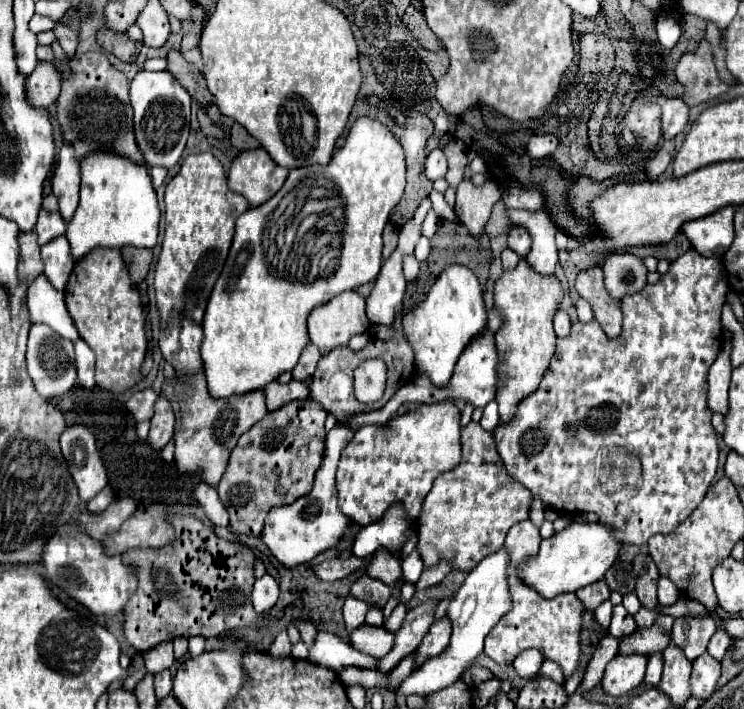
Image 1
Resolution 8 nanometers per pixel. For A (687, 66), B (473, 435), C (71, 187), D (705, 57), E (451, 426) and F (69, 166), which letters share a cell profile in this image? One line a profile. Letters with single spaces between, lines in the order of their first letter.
A D
B
C F
E

